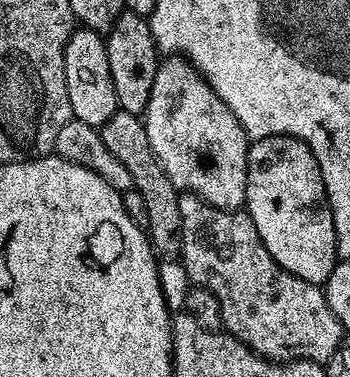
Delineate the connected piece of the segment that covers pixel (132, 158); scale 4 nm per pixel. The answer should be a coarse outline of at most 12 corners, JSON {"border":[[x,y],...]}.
{"border":[[117,111],[102,143],[142,195],[153,249],[182,247],[180,193],[162,171],[137,114]]}

